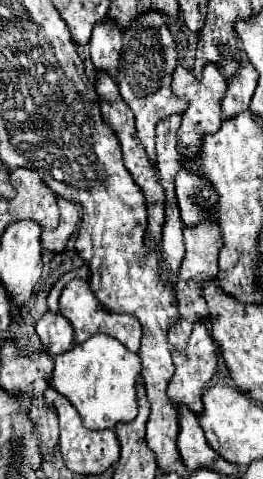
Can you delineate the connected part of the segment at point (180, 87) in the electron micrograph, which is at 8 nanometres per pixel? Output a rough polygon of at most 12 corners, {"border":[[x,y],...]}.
{"border":[[176,65],[172,89],[188,97],[178,145],[190,155],[220,129],[226,79],[206,65],[198,79]]}

